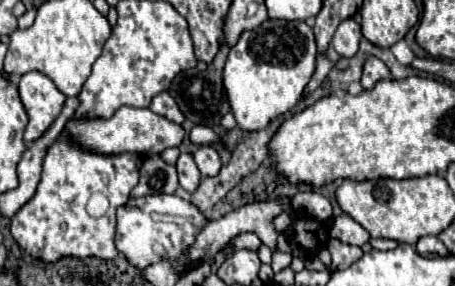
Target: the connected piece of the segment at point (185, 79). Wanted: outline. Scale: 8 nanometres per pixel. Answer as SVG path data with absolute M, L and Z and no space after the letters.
M221 46L215 60L209 64L209 68L205 72L199 72L197 68L181 72L171 88L169 94L175 98L175 102L179 104L181 112L185 114L185 118L193 124L203 124L203 126L217 126L221 122L221 116L229 114L229 98L225 96L225 88L223 88L223 80L221 80L221 72L225 68L225 60L227 60L227 46Z

